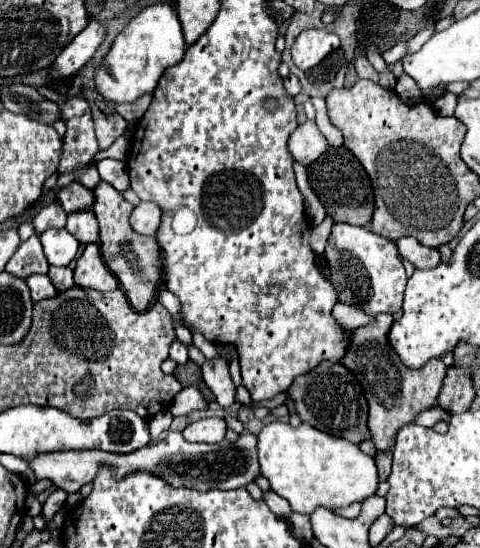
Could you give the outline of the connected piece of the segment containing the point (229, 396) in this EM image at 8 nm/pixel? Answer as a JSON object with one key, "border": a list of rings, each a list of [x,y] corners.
{"border":[[[223,357],[207,359],[201,365],[201,373],[203,373],[205,385],[213,391],[219,405],[225,405],[227,409],[229,405],[235,403],[235,385],[229,375],[229,365]]]}

